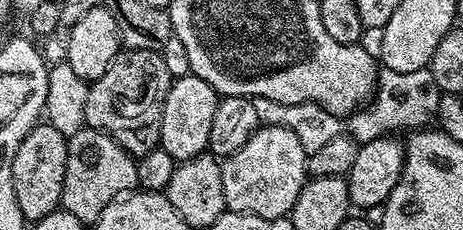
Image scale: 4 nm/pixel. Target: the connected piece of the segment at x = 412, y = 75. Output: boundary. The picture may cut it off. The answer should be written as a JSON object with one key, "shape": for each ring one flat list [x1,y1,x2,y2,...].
{"shape":[[380,68,379,80,375,83,375,92,369,104,350,114,346,120,313,103,277,103,273,99,264,97,256,97,254,102,262,124,285,127,293,131,293,135,301,139,303,150,310,155,320,147,325,147,325,143,330,143,332,139,337,139,344,134,355,138,360,145,364,145,378,137,394,134,399,131,395,129,401,129,404,126,409,131,430,126,436,120,440,96,430,68,421,71,393,71]]}

